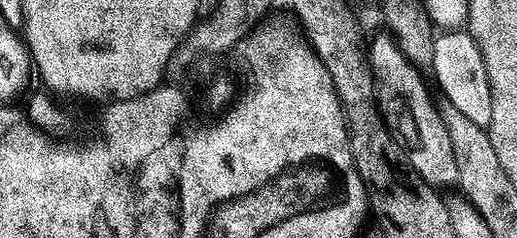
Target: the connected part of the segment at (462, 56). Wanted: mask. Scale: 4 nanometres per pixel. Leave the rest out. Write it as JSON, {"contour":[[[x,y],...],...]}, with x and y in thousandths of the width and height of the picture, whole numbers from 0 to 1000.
{"contour":[[[896,122],[882,130],[855,134],[839,160],[841,218],[836,239],[834,311],[839,315],[851,374],[857,382],[855,399],[868,433],[880,441],[880,458],[888,458],[888,475],[896,492],[905,496],[934,538],[944,538],[950,517],[952,445],[956,429],[950,412],[950,357],[942,328],[940,273],[934,265],[934,239],[925,206],[921,172],[907,134]]]}

